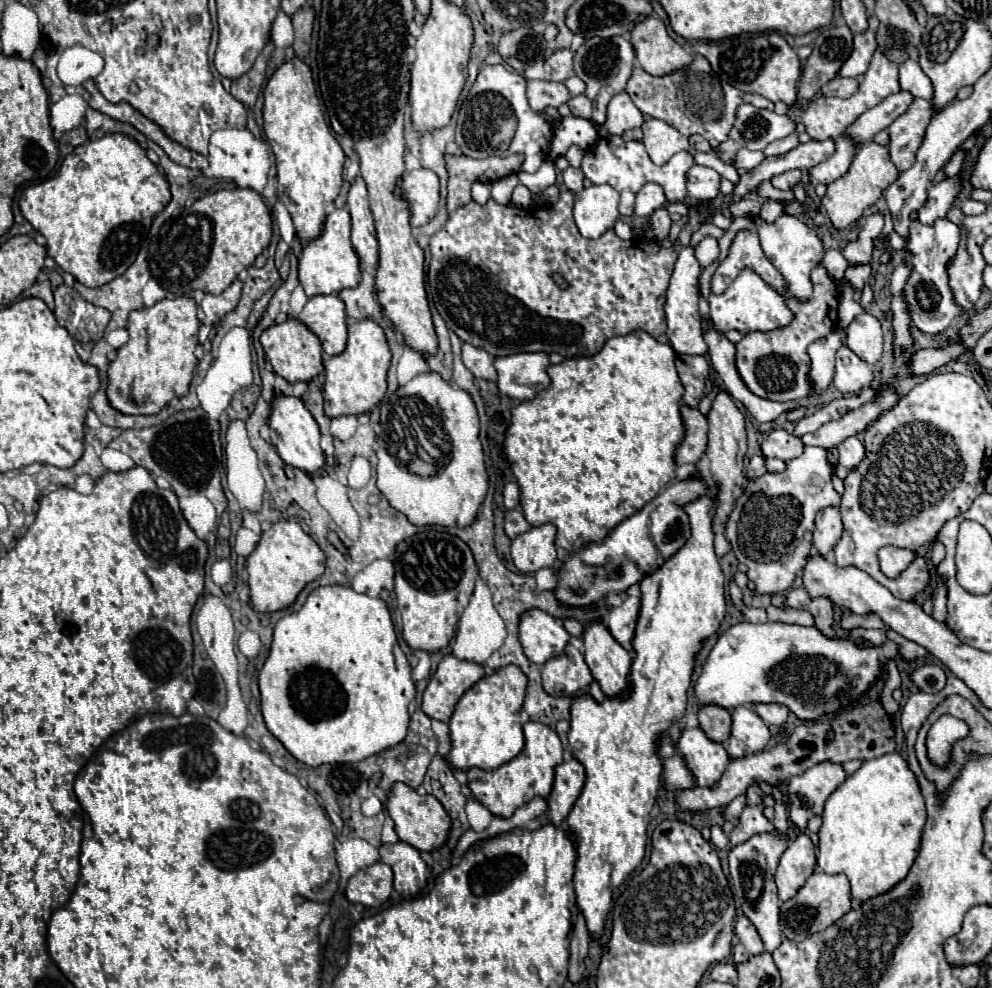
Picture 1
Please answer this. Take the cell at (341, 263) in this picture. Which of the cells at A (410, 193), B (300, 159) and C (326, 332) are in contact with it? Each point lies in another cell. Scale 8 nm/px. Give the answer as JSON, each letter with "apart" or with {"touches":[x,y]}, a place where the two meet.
{"A":"apart","B":{"touches":[321,230]},"C":{"touches":[324,294]}}

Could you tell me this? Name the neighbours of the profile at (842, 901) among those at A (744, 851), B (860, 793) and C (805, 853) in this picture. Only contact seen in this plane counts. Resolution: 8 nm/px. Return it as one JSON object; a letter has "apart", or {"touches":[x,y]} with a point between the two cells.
{"A":{"touches":[779,920]},"B":{"touches":[839,873]},"C":{"touches":[800,888]}}

